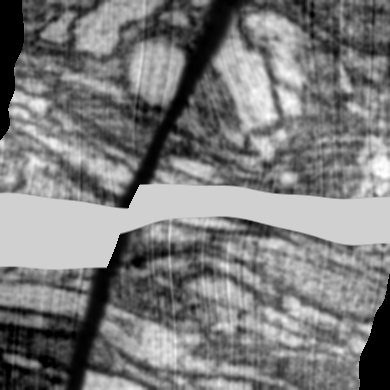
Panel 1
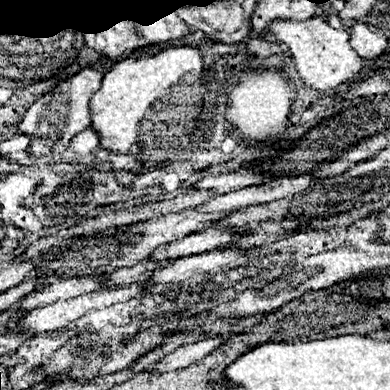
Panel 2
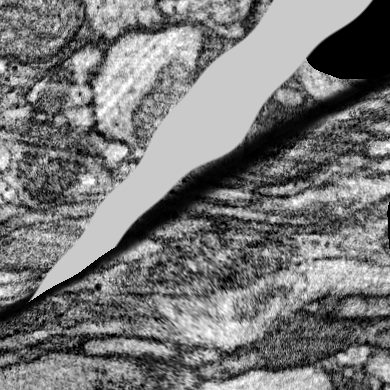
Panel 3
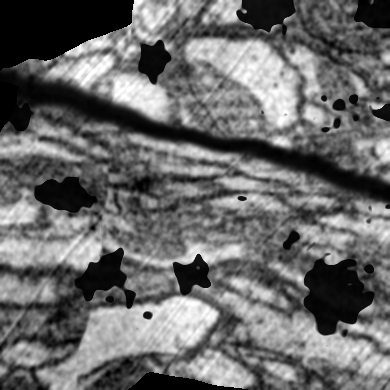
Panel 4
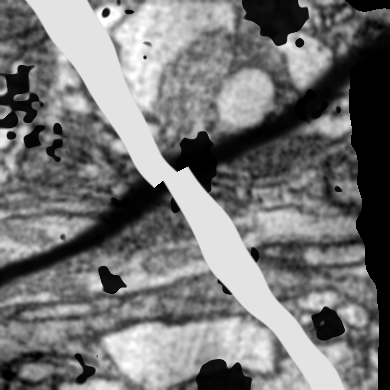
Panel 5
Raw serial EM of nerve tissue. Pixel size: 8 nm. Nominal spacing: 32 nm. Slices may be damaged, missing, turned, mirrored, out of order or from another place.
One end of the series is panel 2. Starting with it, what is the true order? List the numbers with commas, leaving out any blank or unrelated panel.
2, 4, 5, 3, 1

